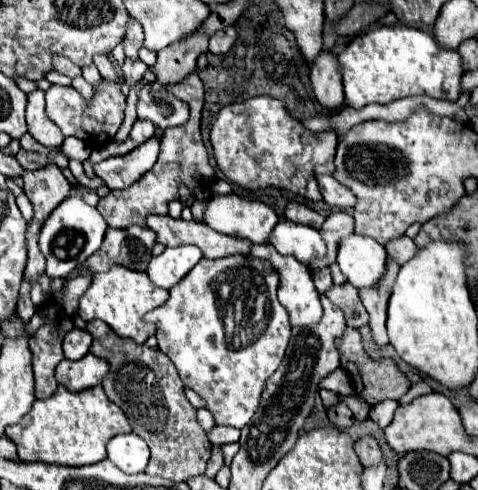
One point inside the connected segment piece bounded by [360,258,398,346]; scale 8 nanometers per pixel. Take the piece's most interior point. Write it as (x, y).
(374, 299)

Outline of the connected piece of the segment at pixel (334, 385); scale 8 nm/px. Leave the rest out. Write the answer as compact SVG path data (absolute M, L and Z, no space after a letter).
M338 368L338 370L334 370L334 374L328 374L326 378L322 378L320 380L320 388L332 390L336 394L354 394L350 376L346 374L344 368Z

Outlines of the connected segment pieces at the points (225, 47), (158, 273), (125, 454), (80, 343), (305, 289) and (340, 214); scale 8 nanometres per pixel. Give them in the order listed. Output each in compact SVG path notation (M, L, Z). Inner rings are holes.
M228 26L210 38L208 50L212 54L226 54L234 46L234 42L236 42L236 30L234 30L234 26Z
M176 246L176 248L166 248L160 256L154 256L148 264L146 274L150 280L168 290L176 282L180 282L202 258L202 252L196 246Z
M136 434L114 436L114 440L110 440L106 448L108 448L108 460L112 460L126 474L144 472L148 466L148 458L150 458L148 446Z
M72 328L64 336L64 356L68 360L80 360L90 352L90 344L92 344L92 336L86 330Z
M260 244L260 246L252 246L252 256L268 260L272 264L272 268L276 268L278 276L280 276L280 286L278 286L278 300L280 304L288 310L290 314L290 324L292 326L310 326L316 324L318 318L322 318L322 306L318 300L318 290L314 286L312 280L312 270L308 266L304 266L302 262L290 258L290 256L282 256L280 252L276 252L274 246L270 244Z
M334 210L334 212L330 212L330 216L326 218L326 222L322 224L320 232L322 232L322 238L324 238L324 242L326 242L326 246L328 246L328 256L326 256L326 264L308 264L312 270L330 266L330 264L336 260L338 242L340 242L344 236L354 234L354 218L352 218L352 214L346 212L346 210Z

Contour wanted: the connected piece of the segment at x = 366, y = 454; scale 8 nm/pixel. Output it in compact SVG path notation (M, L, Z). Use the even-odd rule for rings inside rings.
M364 436L354 444L354 450L362 462L364 468L370 466L378 466L382 462L382 450L378 446L378 442L372 436Z

